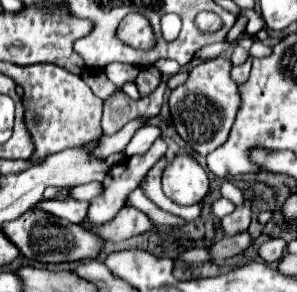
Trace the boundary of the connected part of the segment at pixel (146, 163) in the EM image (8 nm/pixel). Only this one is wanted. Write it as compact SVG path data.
M156 139L146 153L132 155L130 159L126 159L124 169L110 169L106 179L102 181L104 183L104 193L90 201L90 209L88 209L86 217L96 225L106 223L108 219L112 219L116 209L124 207L128 193L134 187L138 187L138 183L142 181L146 171L164 153L166 153L166 143L162 139Z

